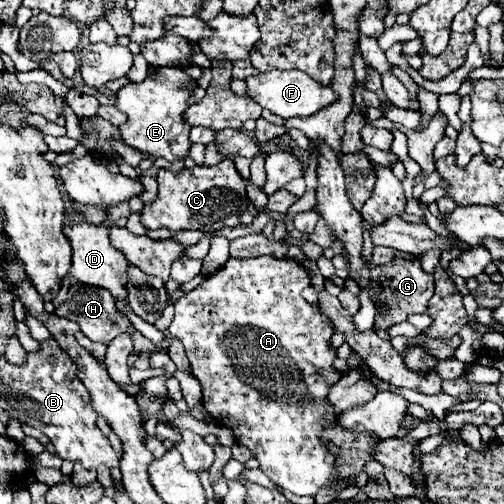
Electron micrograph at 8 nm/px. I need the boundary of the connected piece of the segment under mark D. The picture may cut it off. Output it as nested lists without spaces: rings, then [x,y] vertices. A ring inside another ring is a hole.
[[[129,200],[116,204],[109,209],[109,216],[104,226],[92,226],[88,222],[72,222],[72,224],[66,224],[64,226],[64,236],[68,238],[70,246],[72,246],[72,268],[70,268],[70,274],[82,282],[82,284],[88,284],[88,286],[100,286],[100,288],[106,288],[112,292],[114,298],[126,298],[128,292],[124,292],[124,284],[128,282],[126,278],[126,268],[128,268],[128,260],[126,256],[116,250],[110,240],[108,240],[108,228],[111,222],[117,221],[122,217],[128,217],[130,215]]]

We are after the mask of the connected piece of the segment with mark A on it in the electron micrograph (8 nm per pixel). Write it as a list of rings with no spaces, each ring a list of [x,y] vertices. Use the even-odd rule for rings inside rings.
[[[258,256],[258,258],[248,258],[248,260],[236,260],[236,258],[230,258],[226,262],[226,266],[222,266],[218,272],[206,276],[206,280],[194,288],[192,292],[188,292],[186,296],[182,296],[174,308],[174,320],[170,324],[170,334],[174,338],[178,338],[182,344],[184,344],[184,350],[186,350],[186,356],[190,360],[190,368],[192,368],[192,376],[200,382],[202,386],[202,404],[204,408],[214,416],[218,418],[218,422],[222,426],[228,426],[232,428],[234,432],[234,438],[238,444],[246,446],[254,458],[260,462],[260,470],[280,488],[284,490],[290,490],[298,496],[314,496],[322,486],[330,484],[336,476],[334,472],[334,456],[328,452],[328,448],[324,448],[322,440],[320,440],[320,432],[330,426],[332,422],[336,422],[336,416],[332,416],[332,408],[328,408],[328,404],[324,404],[324,396],[328,396],[328,390],[330,386],[340,380],[340,372],[336,372],[332,368],[332,362],[336,358],[336,352],[328,348],[328,342],[330,342],[330,336],[334,334],[334,326],[330,324],[330,320],[326,316],[320,314],[318,306],[316,304],[308,304],[304,298],[302,298],[302,290],[310,286],[310,278],[308,278],[308,272],[304,270],[302,264],[298,264],[296,260],[290,260],[290,258],[274,258],[274,256]]]

